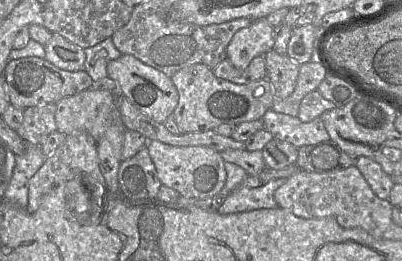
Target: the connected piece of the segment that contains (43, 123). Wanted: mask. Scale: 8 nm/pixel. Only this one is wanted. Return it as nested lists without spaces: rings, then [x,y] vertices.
[[[43,104],[23,111],[24,120],[17,131],[19,136],[28,145],[41,146],[43,141],[57,130],[56,105]]]

